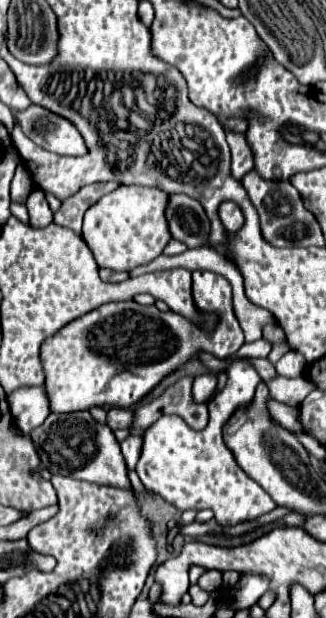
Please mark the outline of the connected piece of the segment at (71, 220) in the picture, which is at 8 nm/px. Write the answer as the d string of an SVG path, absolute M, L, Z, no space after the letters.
M98 184L98 186L84 186L72 198L62 202L62 208L53 214L53 222L72 229L81 234L82 220L86 210L96 204L104 194L116 190L120 184Z

